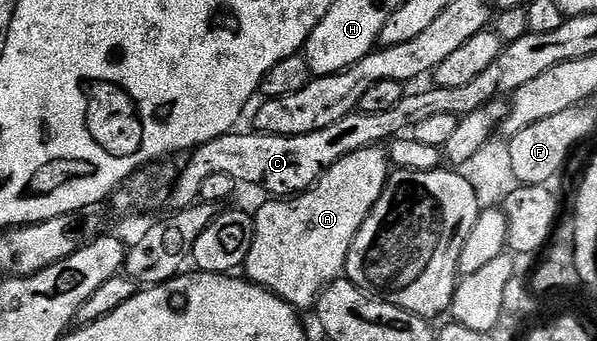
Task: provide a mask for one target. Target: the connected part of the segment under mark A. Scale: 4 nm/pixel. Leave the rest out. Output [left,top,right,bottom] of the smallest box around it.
[244,146,390,312]

